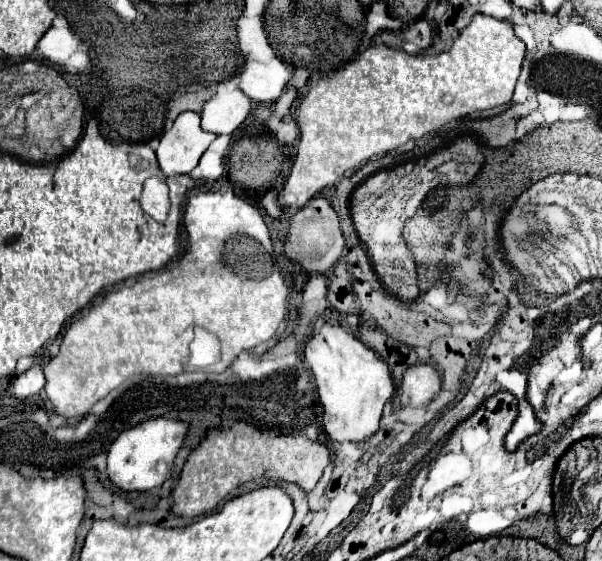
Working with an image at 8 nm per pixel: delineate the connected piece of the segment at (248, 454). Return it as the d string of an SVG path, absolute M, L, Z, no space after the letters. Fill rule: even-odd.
M236 422L232 428L228 430L210 430L208 436L204 438L204 442L190 452L182 474L178 478L178 484L172 488L172 514L180 516L180 518L196 518L196 516L204 516L208 512L212 512L234 488L238 488L240 484L248 482L248 480L256 480L256 478L266 478L266 480L284 480L284 482L292 482L298 484L304 492L310 492L324 468L330 464L330 452L324 444L312 442L306 436L284 436L276 430L260 430L248 422Z

